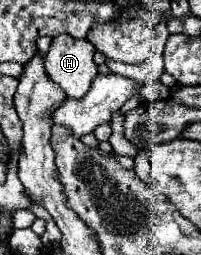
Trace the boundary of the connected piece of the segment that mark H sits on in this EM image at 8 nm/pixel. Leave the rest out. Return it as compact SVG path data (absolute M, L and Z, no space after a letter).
M59 34L51 40L51 48L45 56L45 72L57 86L61 86L67 98L81 98L97 76L93 54L95 48L87 40Z

